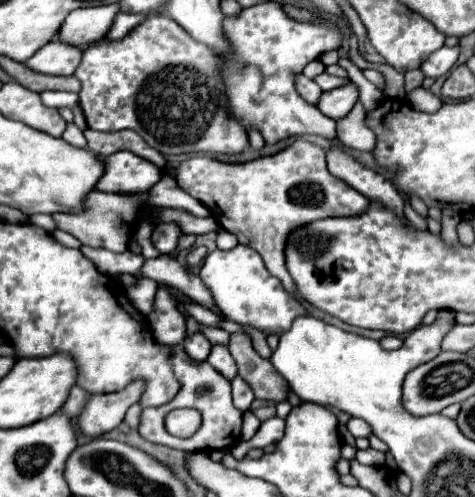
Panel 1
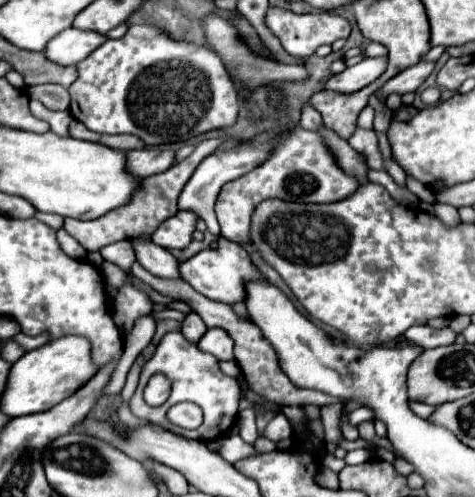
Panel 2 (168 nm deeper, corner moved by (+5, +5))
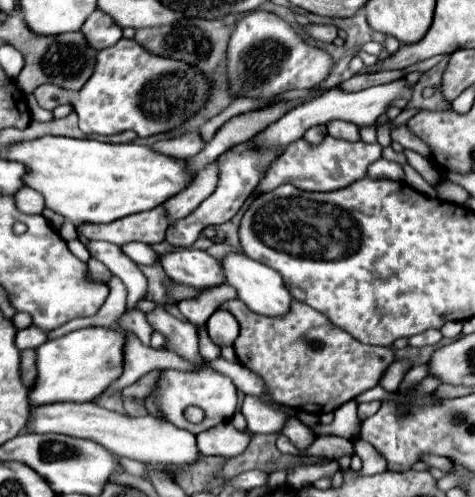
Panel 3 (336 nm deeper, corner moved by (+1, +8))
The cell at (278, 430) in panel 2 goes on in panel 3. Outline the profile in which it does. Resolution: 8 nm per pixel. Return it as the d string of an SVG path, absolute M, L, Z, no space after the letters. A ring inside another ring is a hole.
M291 418L289 422L287 422L287 426L283 428L283 434L293 442L293 446L297 446L299 450L307 450L311 444L313 444L313 440L317 438L305 424L301 424L297 418Z

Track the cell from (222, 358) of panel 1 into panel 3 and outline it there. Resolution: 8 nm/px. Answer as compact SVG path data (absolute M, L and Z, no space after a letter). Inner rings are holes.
M219 308L207 320L207 332L217 346L233 346L235 338L239 336L239 324L231 312Z

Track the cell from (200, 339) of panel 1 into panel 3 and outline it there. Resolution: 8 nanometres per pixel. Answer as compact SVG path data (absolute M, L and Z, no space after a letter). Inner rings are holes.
M221 284L221 286L215 286L215 288L205 288L199 292L199 296L195 298L187 298L187 300L181 300L177 302L181 314L195 326L201 326L209 320L209 316L225 302L225 300L233 300L237 298L237 292L235 288L227 286L227 284Z

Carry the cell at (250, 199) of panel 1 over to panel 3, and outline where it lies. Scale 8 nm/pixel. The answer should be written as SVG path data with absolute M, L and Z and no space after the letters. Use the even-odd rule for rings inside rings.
M327 136L321 144L311 146L305 140L295 140L291 148L283 152L281 158L273 162L273 166L267 170L265 178L257 186L255 194L271 192L273 188L281 184L293 184L297 188L303 188L307 192L331 192L331 190L341 190L353 184L355 180L361 180L367 174L369 164L381 158L381 144L365 144L365 142L347 142L347 140L337 140L333 136Z

